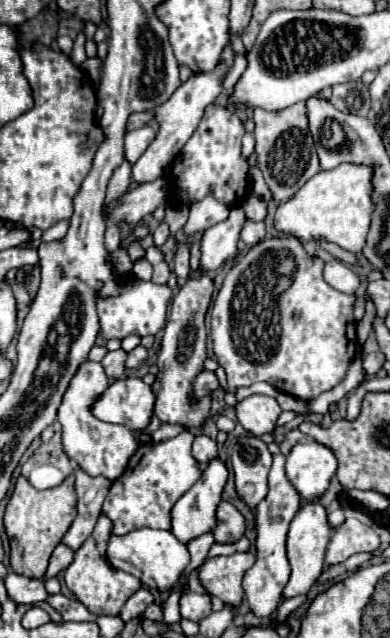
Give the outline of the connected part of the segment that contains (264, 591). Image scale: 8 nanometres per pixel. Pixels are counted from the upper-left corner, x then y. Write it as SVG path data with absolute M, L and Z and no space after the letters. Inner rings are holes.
M272 454L272 468L270 468L270 478L268 478L270 492L256 506L258 508L258 514L256 514L256 528L258 528L256 564L244 576L244 594L250 604L252 614L258 618L268 618L272 612L276 612L278 604L282 602L282 590L284 590L286 578L290 578L290 564L286 562L286 534L288 534L288 526L290 526L294 514L298 512L300 498L298 498L298 492L294 490L294 486L290 484L290 480L286 478L284 462L286 462L284 454Z

